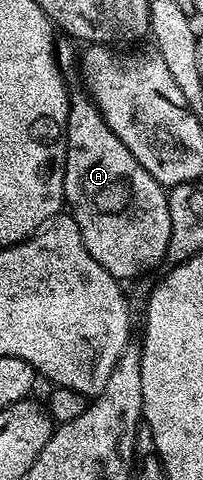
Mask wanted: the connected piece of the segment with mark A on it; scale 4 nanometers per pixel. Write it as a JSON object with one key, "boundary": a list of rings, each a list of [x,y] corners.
{"boundary":[[[85,92],[70,94],[70,107],[64,135],[66,146],[66,166],[62,171],[62,192],[68,212],[80,228],[84,248],[114,278],[121,279],[122,273],[138,274],[141,270],[150,270],[166,257],[169,233],[172,221],[169,219],[169,200],[167,191],[144,167],[132,156],[132,152],[119,140],[116,132],[108,128],[104,116],[98,111],[94,99]]]}

